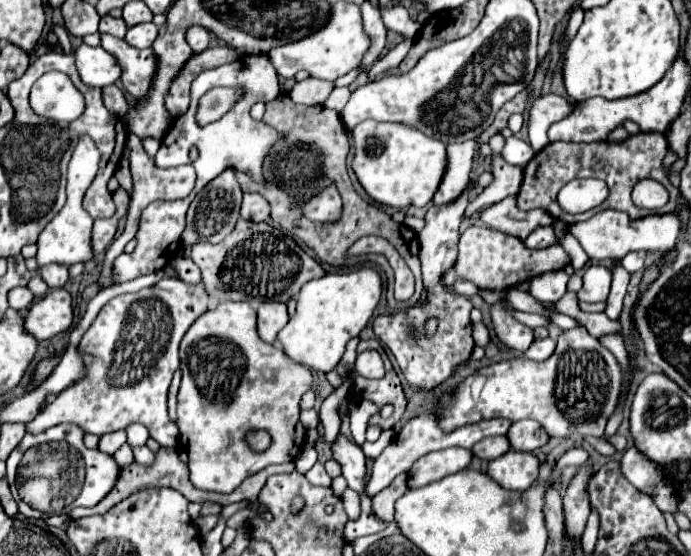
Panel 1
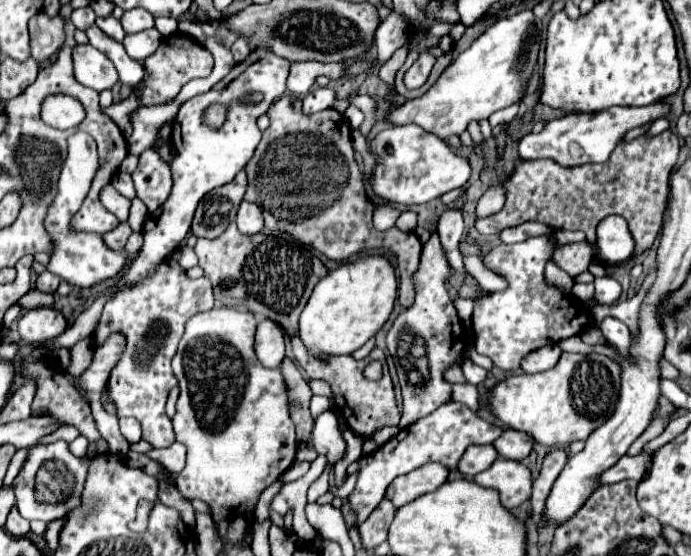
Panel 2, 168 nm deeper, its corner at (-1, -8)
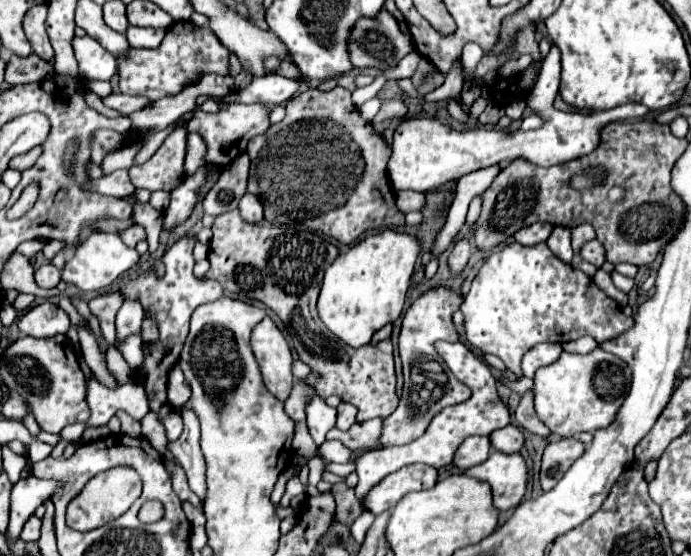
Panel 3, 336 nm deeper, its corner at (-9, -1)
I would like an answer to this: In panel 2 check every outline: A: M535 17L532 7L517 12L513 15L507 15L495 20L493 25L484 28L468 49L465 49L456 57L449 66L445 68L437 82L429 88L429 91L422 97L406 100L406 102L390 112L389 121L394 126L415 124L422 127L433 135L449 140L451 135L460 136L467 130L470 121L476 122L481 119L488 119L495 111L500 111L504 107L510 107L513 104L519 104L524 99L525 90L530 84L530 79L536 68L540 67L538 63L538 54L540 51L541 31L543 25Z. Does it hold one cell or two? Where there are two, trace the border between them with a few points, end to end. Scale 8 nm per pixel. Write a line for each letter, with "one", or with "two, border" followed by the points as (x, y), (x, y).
A: one

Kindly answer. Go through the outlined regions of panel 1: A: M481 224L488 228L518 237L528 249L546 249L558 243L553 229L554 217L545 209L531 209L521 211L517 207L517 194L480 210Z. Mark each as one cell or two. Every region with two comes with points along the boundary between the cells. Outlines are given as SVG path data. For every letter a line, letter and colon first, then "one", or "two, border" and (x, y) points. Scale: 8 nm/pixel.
A: two, border (552, 226), (538, 226), (524, 241)

